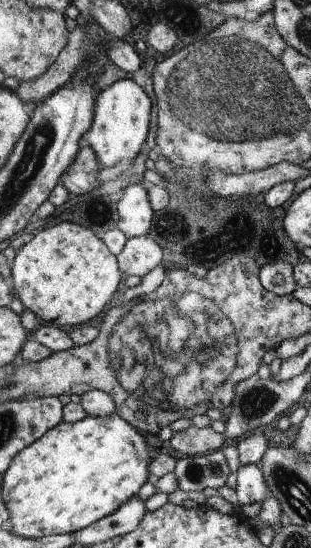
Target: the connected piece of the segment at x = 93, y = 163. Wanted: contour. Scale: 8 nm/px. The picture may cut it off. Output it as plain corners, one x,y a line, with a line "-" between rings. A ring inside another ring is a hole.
90,146
80,148
74,163
62,174
61,181
69,193
80,195
98,189
99,159

